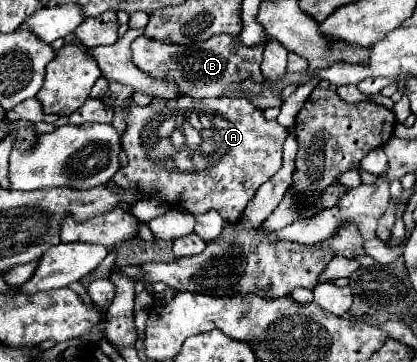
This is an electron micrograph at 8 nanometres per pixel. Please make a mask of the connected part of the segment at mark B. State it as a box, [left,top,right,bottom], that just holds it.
[131,36,265,98]

